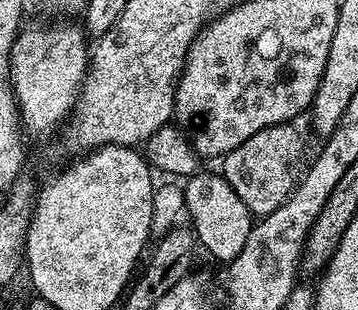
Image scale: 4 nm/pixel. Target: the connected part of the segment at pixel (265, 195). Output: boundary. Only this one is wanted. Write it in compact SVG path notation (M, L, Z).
M284 122L271 128L263 128L263 132L255 132L251 140L243 140L239 148L224 155L223 176L254 216L273 214L275 208L288 200L289 193L298 184L303 170L301 157L305 154L305 142L295 127L293 122Z

